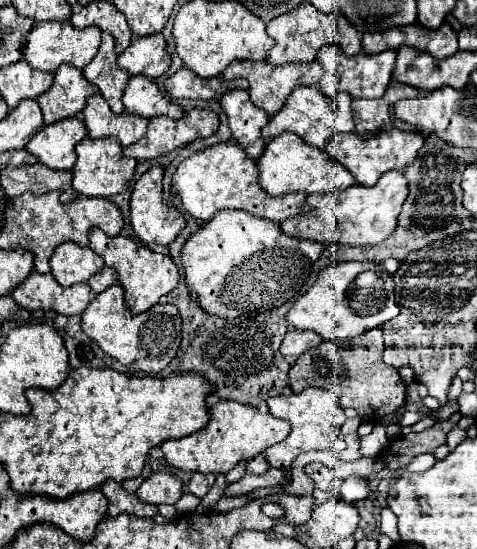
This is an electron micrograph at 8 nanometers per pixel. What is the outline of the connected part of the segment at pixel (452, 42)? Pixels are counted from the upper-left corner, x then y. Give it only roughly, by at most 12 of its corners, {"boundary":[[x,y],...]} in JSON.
{"boundary":[[449,23],[429,31],[413,25],[413,47],[437,59],[457,51]]}

